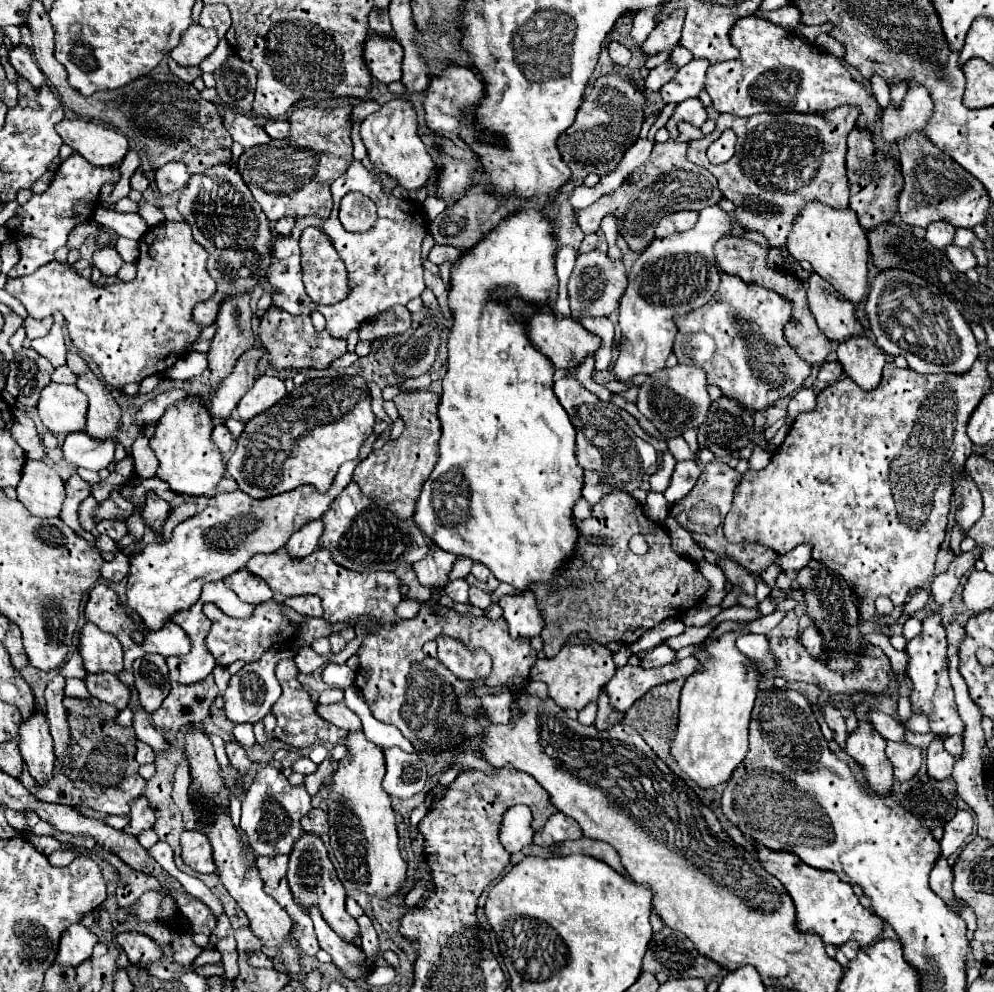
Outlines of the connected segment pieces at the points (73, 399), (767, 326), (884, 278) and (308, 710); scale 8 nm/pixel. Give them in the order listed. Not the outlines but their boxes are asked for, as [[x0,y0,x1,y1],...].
[[38,383,88,435],[674,273,812,409],[864,269,978,375],[270,659,348,749]]

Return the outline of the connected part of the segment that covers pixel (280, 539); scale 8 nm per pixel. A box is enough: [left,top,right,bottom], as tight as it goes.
[128,435,378,629]

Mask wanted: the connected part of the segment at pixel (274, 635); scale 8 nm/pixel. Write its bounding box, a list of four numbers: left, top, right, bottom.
[204,599,298,667]

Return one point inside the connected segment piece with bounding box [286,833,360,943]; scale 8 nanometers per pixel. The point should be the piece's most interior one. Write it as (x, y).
(311, 876)

